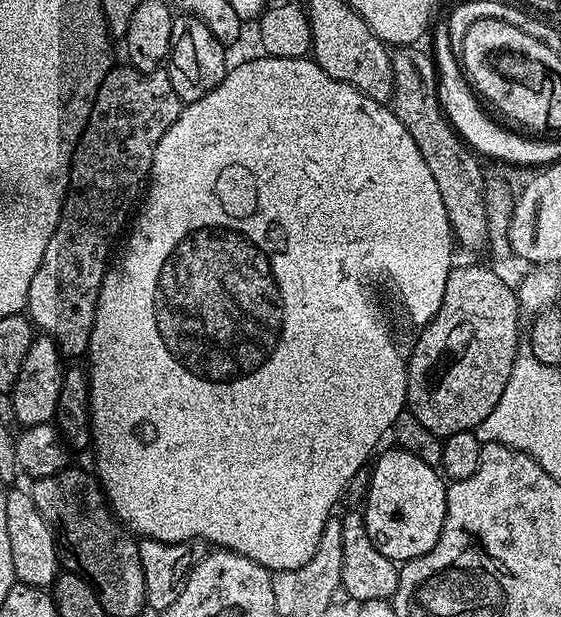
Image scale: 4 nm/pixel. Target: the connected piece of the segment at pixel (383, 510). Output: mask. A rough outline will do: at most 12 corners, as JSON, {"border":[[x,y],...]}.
{"border":[[405,449],[380,451],[362,505],[369,538],[406,562],[437,546],[447,484]]}

